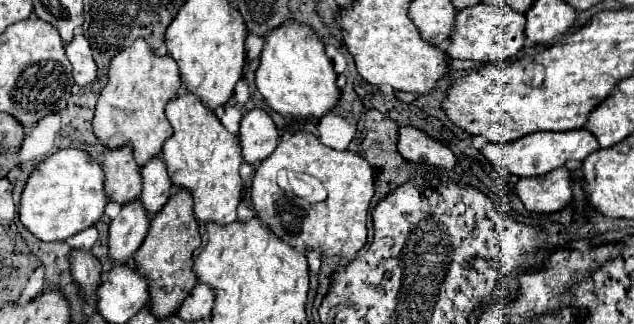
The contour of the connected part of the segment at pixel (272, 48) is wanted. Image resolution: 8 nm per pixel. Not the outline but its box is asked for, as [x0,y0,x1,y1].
[254,20,340,120]

